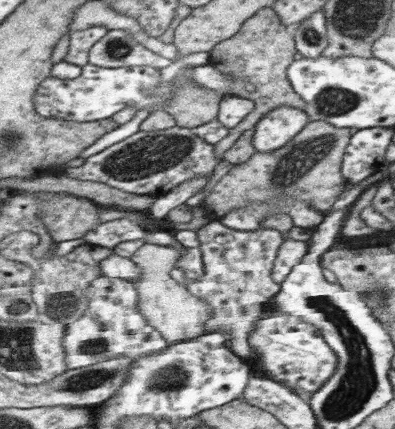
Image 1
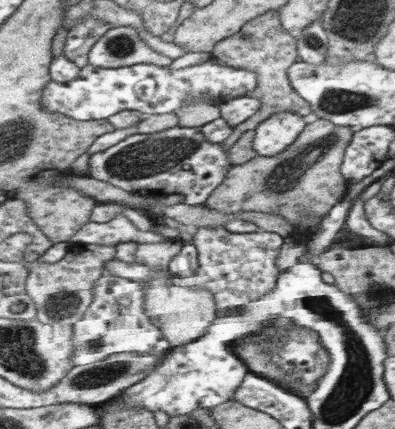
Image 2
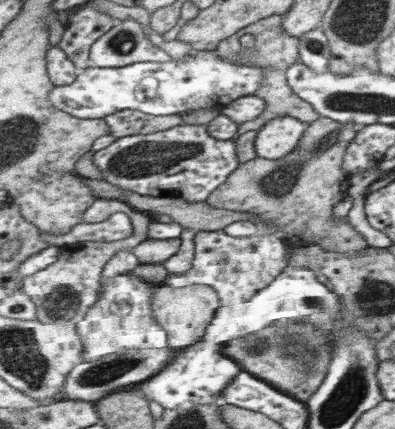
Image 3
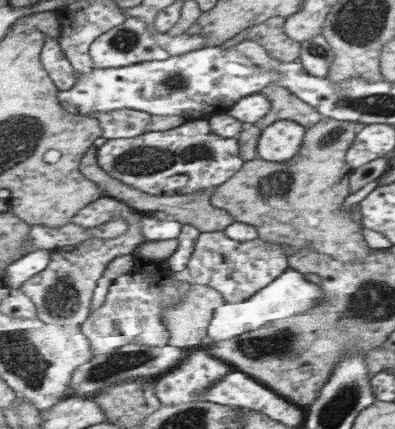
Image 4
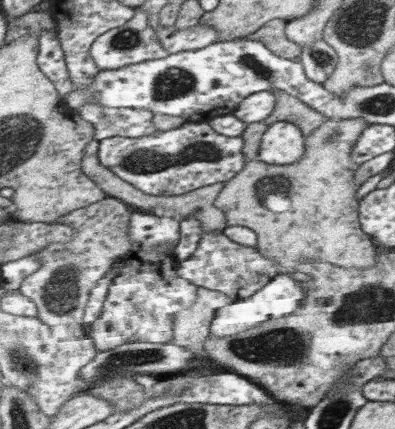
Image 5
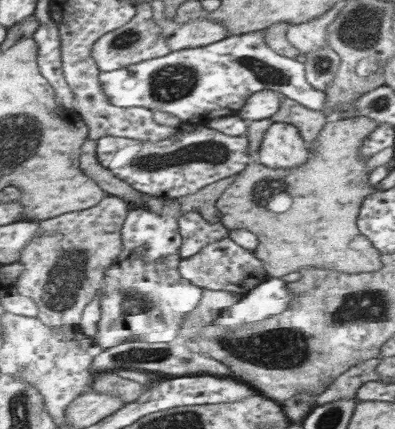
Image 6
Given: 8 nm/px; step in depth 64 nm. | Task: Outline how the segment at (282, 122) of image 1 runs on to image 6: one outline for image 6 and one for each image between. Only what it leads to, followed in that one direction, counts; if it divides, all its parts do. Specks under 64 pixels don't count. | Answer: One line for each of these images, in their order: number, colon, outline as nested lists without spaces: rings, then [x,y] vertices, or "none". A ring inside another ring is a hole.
2: [[[281,112],[277,116],[271,116],[263,120],[253,132],[253,150],[257,156],[279,156],[287,146],[295,142],[299,132],[307,126],[307,120],[293,114],[293,112]]]
3: [[[281,116],[267,122],[257,132],[257,138],[255,138],[257,158],[275,160],[275,162],[285,158],[297,146],[303,130],[307,130],[307,124],[291,116]]]
4: [[[279,120],[263,128],[257,140],[257,158],[273,164],[289,162],[301,148],[303,126],[291,120]]]
5: [[[275,122],[263,132],[255,160],[269,166],[289,166],[299,162],[303,154],[303,132],[289,122]]]
6: [[[271,124],[255,152],[255,162],[271,170],[293,170],[307,162],[305,140],[293,124]]]

